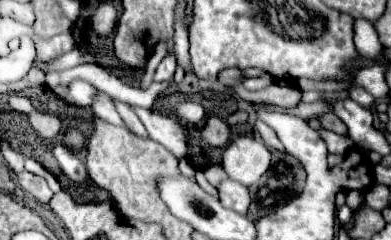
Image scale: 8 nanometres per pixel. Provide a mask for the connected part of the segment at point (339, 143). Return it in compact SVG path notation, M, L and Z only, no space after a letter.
M326 129L318 130L317 132L325 141L330 153L346 155L355 146L355 143L348 135L338 135Z

